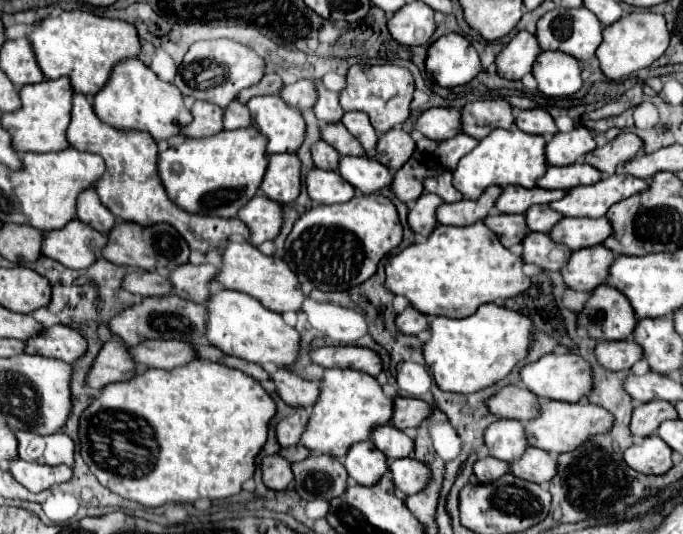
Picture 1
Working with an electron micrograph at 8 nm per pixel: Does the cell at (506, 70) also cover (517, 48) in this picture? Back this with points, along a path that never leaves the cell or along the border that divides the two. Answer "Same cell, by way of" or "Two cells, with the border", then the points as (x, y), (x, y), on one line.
Same cell, by way of (505, 67)

